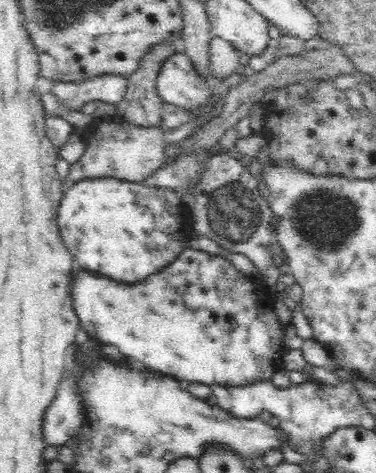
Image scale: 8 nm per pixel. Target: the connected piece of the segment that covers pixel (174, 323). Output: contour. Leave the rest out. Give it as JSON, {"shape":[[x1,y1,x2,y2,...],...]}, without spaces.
{"shape":[[183,245,173,262,143,280,129,284,95,271,74,268,74,272,70,272,67,286,79,327,89,337,102,344,116,346,121,354,133,358,147,370,165,372,179,380,204,384,221,382,235,386,257,380,271,380,277,370,275,364,279,364,286,349,286,326,278,323,277,314,271,306,265,306,251,276,243,274,225,255]]}

